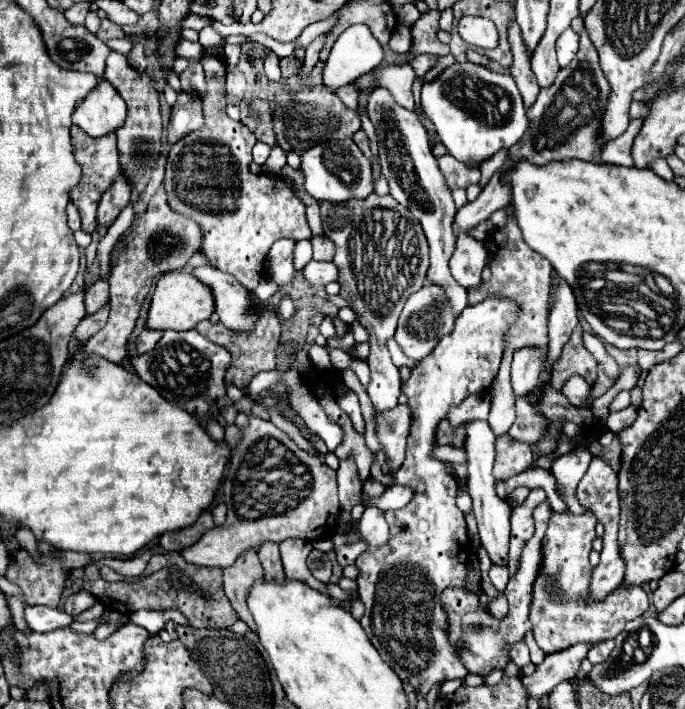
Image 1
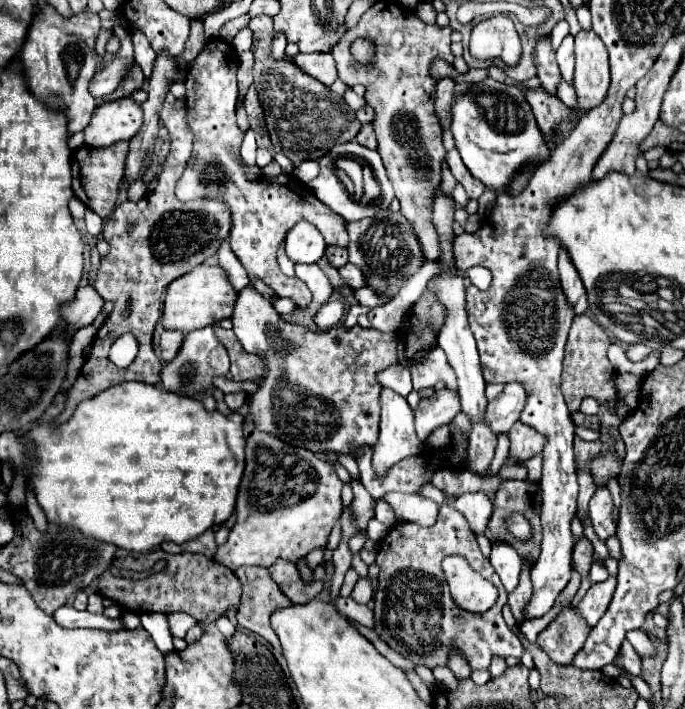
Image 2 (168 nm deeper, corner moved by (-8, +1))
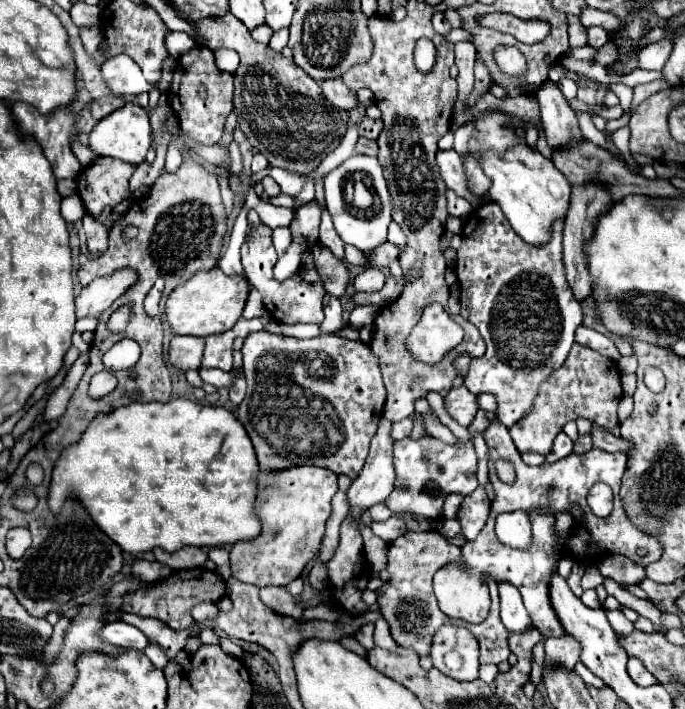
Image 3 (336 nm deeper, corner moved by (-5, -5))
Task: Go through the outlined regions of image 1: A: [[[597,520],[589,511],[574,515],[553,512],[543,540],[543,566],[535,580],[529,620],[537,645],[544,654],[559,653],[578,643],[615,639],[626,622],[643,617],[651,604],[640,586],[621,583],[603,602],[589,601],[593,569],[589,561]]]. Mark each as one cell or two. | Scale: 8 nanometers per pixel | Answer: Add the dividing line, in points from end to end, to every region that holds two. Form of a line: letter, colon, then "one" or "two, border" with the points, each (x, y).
A: one

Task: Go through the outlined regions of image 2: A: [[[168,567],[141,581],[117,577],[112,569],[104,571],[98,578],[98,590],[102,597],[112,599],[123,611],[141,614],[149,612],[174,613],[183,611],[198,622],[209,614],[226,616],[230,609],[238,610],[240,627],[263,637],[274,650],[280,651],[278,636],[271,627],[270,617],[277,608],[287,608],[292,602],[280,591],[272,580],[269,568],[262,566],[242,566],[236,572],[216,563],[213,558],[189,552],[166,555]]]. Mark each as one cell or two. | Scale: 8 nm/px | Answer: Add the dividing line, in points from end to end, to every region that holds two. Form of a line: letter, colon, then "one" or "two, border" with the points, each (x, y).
A: two, border (235, 572), (234, 574), (241, 584), (240, 601), (237, 609)

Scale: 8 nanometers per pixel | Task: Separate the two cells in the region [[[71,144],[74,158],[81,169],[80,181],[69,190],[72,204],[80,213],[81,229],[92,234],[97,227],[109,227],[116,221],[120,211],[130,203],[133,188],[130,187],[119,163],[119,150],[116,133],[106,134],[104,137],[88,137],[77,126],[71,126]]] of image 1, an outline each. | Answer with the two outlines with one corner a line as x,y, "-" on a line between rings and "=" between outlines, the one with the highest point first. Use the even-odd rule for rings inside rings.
73,125
70,132
74,158
77,165
80,166
81,177
80,181
77,181
76,185
69,190
69,197
80,213
81,229
92,234
97,229
97,211
100,199
102,199
104,191
112,186
114,179
121,172
117,136
116,133
111,133
104,137
91,138
83,130
=
124,173
119,174
114,179
112,186
104,191
102,199
100,199
97,211
97,227
109,227
116,221
120,211
130,203
130,197
133,193

